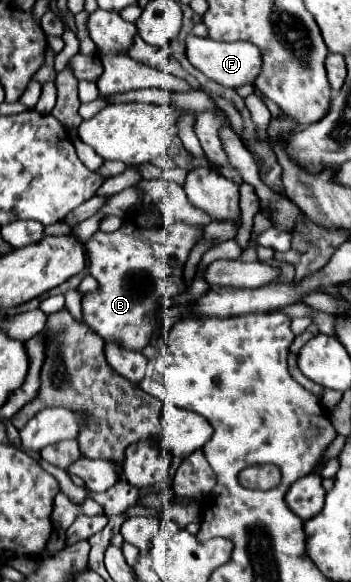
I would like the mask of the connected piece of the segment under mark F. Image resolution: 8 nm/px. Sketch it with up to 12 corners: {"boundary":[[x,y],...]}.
{"boundary":[[186,37],[188,61],[216,83],[254,83],[260,49]]}

